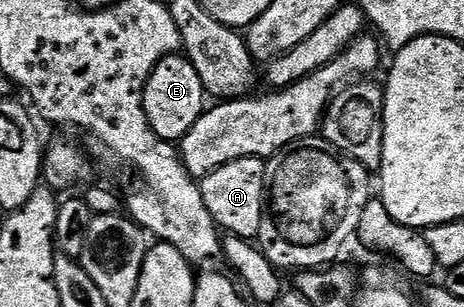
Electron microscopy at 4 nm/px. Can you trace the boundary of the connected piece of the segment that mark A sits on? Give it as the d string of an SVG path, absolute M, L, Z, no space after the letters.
M249 156L236 162L228 162L201 177L200 183L204 206L208 206L208 214L212 214L219 229L231 236L253 241L260 230L262 207L266 204L266 160Z

